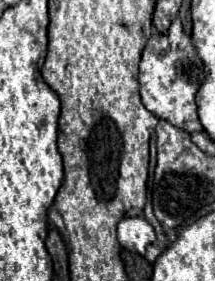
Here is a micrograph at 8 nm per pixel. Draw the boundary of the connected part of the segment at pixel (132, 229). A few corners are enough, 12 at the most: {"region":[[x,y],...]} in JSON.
{"region":[[142,218],[118,224],[118,242],[136,254],[156,240],[154,228]]}

